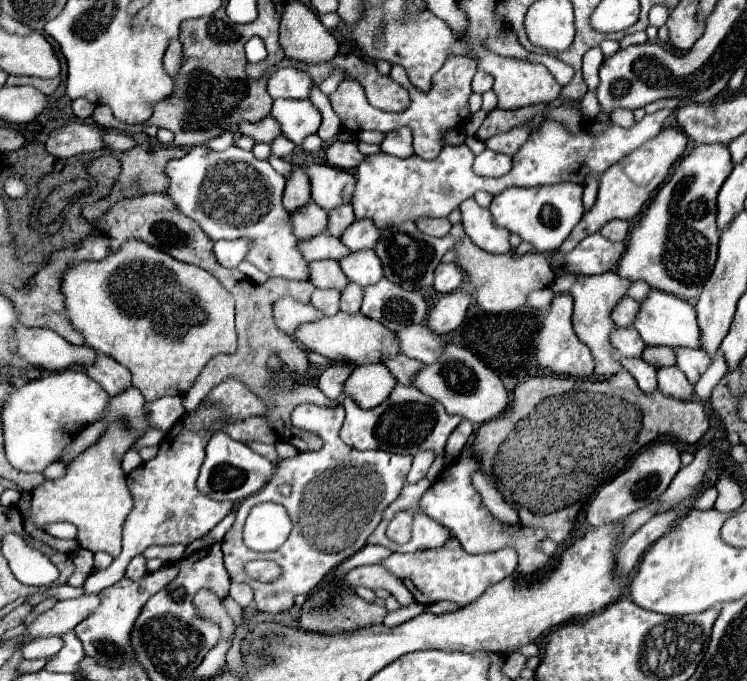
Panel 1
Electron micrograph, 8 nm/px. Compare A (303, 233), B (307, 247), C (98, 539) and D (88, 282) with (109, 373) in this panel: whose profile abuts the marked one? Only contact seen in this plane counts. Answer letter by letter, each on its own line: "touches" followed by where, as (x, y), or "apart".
A: apart
B: apart
C: touches (122, 392)
D: touches (119, 363)

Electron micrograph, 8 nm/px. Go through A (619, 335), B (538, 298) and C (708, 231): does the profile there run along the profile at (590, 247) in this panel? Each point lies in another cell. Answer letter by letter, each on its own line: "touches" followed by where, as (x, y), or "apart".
A: apart
B: apart
C: touches (621, 255)

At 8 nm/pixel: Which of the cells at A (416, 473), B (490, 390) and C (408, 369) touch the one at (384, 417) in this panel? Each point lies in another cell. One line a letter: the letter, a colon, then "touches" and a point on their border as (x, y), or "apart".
A: touches (426, 450)
B: touches (438, 401)
C: touches (404, 385)

